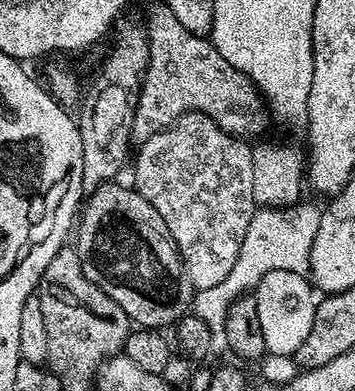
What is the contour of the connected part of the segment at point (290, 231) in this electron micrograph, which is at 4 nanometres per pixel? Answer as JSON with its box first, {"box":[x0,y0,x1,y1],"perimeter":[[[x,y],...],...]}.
{"box":[191,202,321,355],"perimeter":[[[305,202],[285,207],[262,207],[255,212],[232,271],[212,288],[196,291],[192,298],[191,312],[201,317],[210,330],[209,352],[212,355],[228,351],[226,314],[231,302],[252,291],[265,272],[293,271],[306,275],[310,271],[313,239],[317,234],[321,214],[317,206],[315,208]]]}

